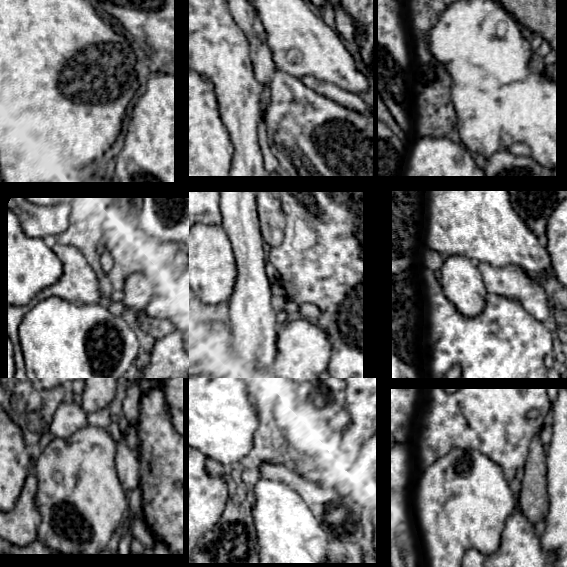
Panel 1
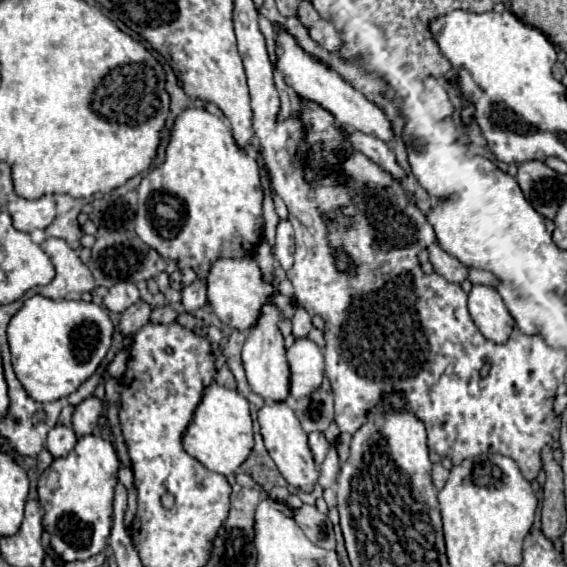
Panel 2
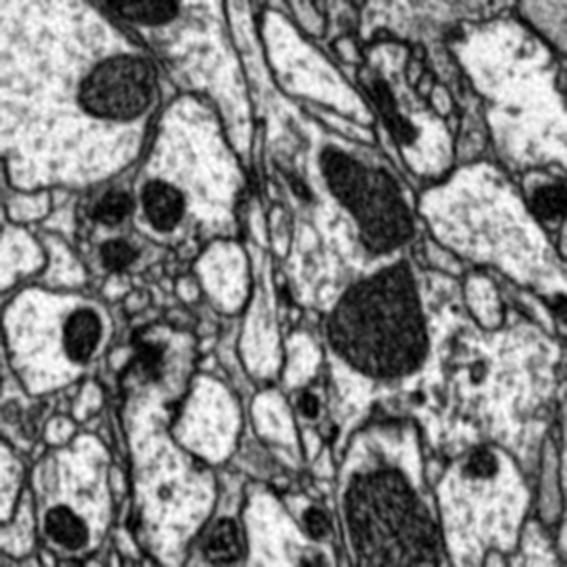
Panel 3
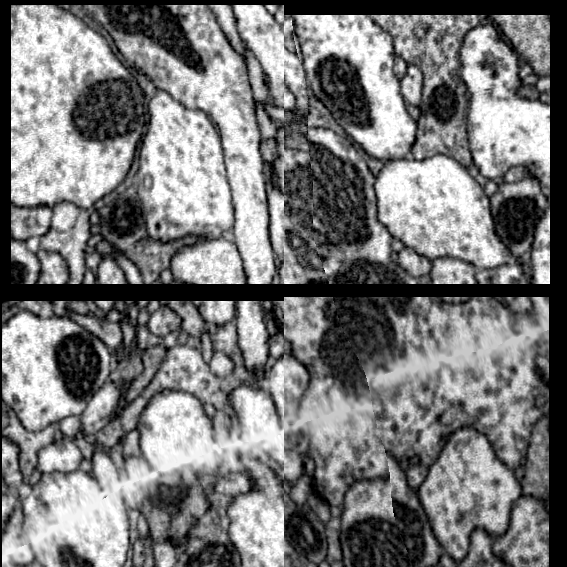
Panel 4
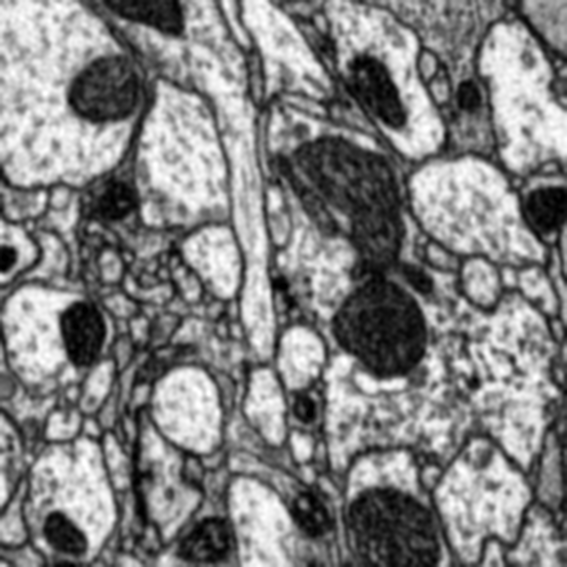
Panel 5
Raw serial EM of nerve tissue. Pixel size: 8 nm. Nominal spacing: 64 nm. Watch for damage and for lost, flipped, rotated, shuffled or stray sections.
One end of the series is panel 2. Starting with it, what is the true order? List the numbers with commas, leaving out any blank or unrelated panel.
2, 3, 1, 5, 4

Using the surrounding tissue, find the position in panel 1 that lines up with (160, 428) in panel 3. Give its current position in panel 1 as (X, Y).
(170, 421)

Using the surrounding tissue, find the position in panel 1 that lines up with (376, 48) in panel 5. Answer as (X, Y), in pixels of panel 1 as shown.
(382, 27)

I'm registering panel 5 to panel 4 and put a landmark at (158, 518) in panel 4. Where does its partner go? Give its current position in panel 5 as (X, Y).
(147, 492)

